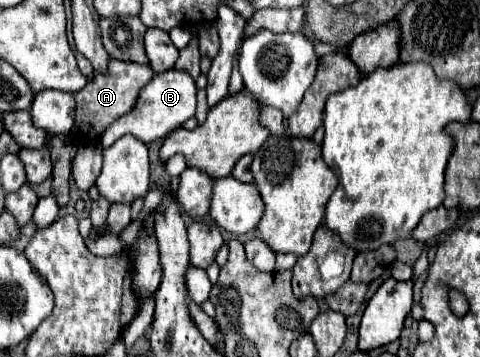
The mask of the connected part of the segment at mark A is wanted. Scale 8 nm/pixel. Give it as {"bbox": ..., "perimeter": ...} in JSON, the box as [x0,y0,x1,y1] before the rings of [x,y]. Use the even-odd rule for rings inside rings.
{"bbox":[75,59,155,143],"perimeter":[[[117,59],[109,61],[109,73],[107,75],[99,75],[95,73],[87,85],[75,93],[75,101],[77,101],[77,123],[75,127],[85,127],[89,125],[89,143],[99,141],[101,133],[105,131],[105,127],[109,127],[115,119],[119,119],[119,115],[125,115],[127,111],[131,111],[131,107],[135,105],[135,99],[141,91],[141,87],[145,87],[151,77],[155,73],[151,71],[149,65],[139,65],[139,63],[123,63]]]}

